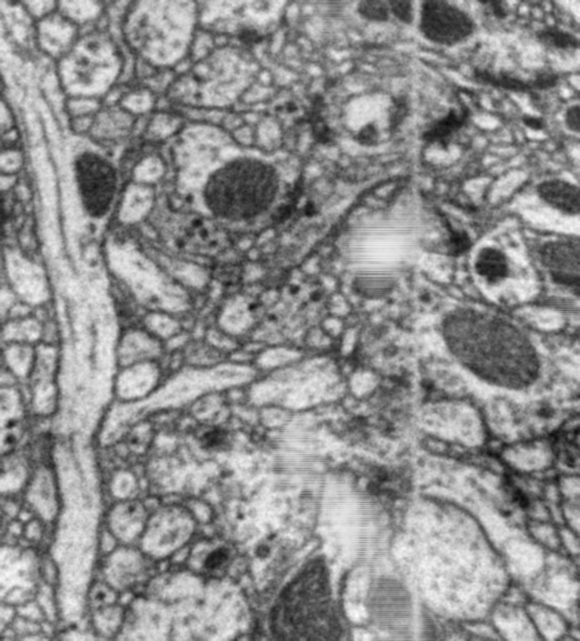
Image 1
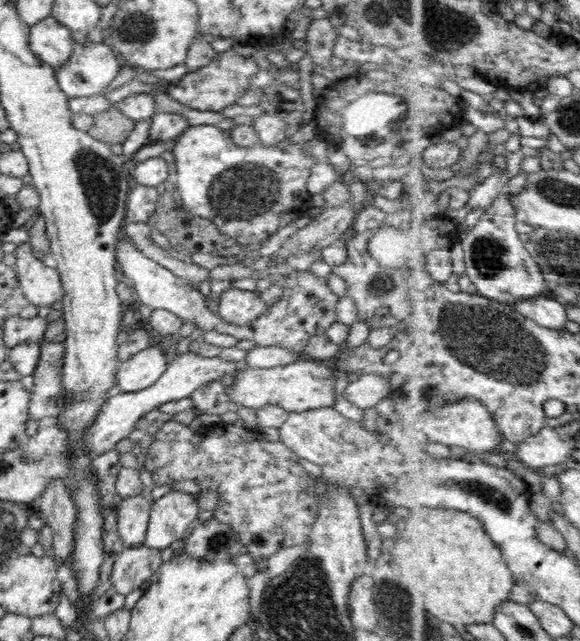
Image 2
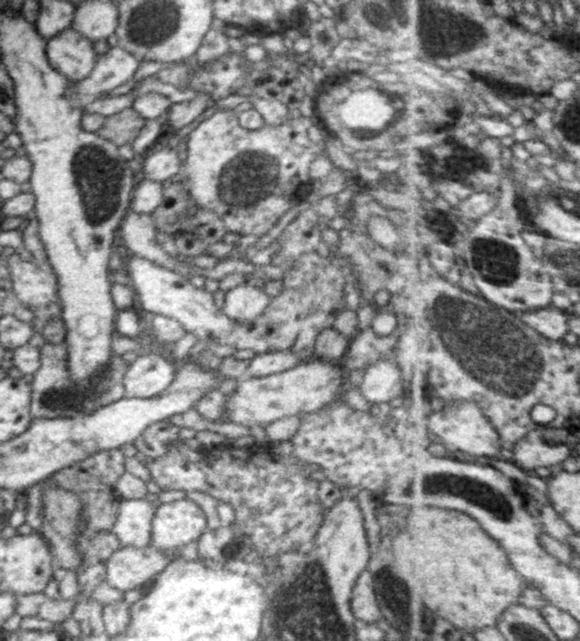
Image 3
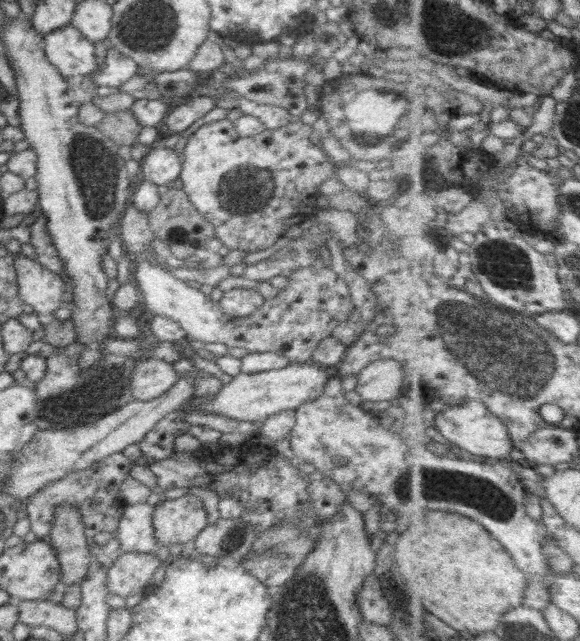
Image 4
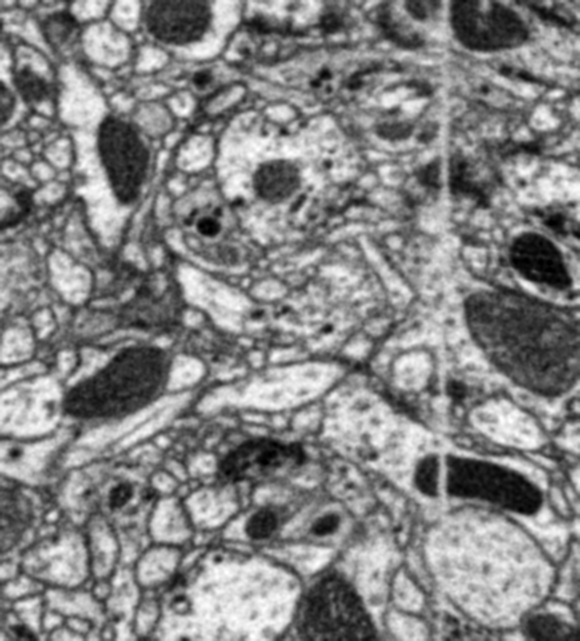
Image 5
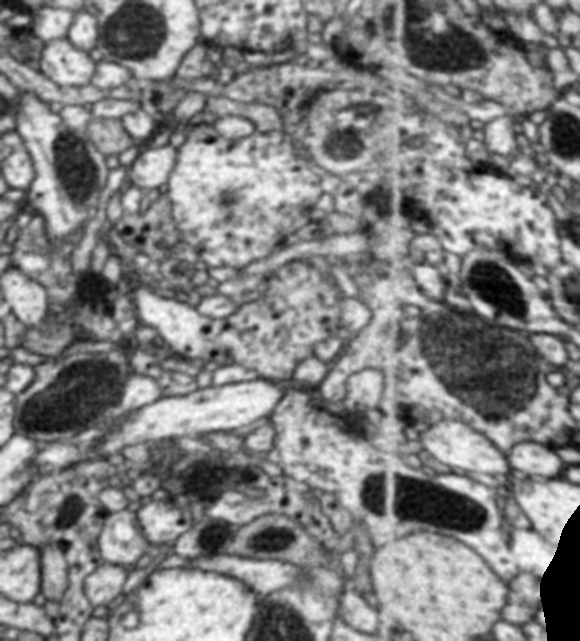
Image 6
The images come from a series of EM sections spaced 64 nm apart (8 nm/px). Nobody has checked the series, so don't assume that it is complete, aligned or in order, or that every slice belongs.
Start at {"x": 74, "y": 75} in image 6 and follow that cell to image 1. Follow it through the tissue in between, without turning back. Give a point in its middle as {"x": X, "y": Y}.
{"x": 56, "y": 35}

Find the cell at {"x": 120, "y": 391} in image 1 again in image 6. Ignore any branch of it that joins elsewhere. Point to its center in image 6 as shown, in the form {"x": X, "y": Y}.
{"x": 140, "y": 390}

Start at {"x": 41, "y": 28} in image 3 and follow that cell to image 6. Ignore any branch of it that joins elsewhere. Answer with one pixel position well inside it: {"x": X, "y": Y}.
{"x": 50, "y": 24}

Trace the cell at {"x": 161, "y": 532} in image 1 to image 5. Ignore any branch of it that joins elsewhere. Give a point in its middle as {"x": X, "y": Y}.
{"x": 211, "y": 507}

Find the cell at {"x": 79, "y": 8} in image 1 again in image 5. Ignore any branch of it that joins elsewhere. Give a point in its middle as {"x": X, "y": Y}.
{"x": 125, "y": 13}

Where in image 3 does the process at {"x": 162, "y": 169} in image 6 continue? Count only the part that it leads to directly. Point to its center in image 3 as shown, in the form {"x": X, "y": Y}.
{"x": 163, "y": 165}

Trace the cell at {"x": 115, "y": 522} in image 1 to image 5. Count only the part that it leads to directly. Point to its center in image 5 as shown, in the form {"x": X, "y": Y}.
{"x": 169, "y": 527}

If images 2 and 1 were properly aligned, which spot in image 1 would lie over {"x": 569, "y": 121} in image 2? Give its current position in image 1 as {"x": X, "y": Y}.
{"x": 573, "y": 124}

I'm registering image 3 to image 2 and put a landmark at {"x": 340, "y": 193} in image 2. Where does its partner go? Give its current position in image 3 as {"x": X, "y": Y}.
{"x": 332, "y": 178}

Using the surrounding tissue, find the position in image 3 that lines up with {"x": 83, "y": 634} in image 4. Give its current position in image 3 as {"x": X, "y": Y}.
{"x": 82, "y": 627}

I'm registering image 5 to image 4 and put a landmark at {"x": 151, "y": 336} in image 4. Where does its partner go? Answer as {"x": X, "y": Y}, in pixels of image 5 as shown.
{"x": 178, "y": 326}

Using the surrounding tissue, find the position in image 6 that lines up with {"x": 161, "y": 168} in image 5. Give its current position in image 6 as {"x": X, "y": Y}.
{"x": 112, "y": 183}

